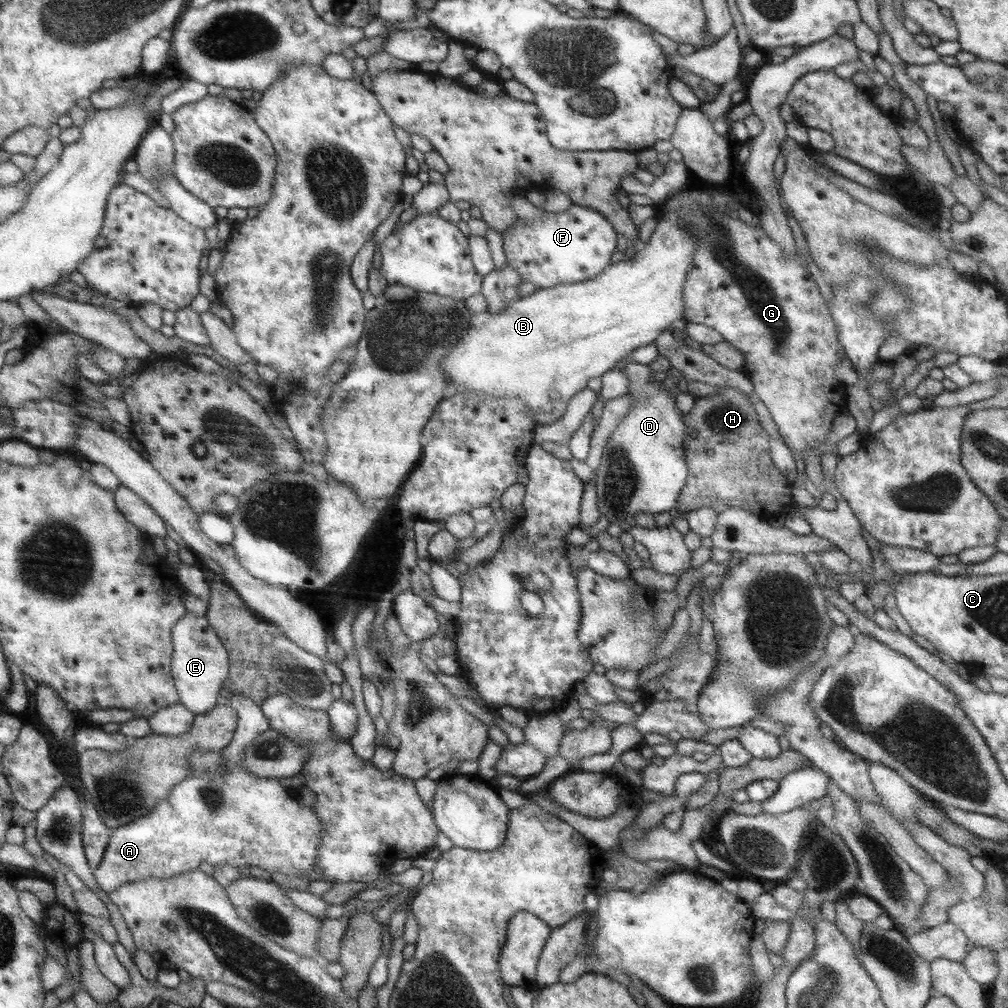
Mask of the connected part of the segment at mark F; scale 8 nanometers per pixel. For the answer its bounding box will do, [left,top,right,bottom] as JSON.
[502,205,618,288]

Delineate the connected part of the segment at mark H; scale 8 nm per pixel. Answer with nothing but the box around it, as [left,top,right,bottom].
[676,385,796,519]

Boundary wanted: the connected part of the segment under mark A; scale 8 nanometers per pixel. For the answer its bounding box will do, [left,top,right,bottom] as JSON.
[93,694,325,894]

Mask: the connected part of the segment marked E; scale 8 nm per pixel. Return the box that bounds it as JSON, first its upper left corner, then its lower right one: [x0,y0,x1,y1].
[171,611,229,715]

